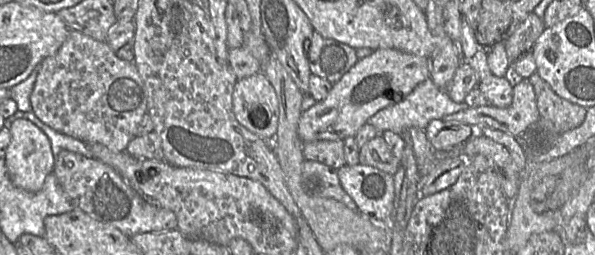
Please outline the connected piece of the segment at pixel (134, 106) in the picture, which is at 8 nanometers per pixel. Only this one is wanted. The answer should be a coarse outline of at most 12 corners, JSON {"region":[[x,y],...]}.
{"region":[[74,30],[30,103],[55,131],[126,151],[147,113],[134,62]]}

